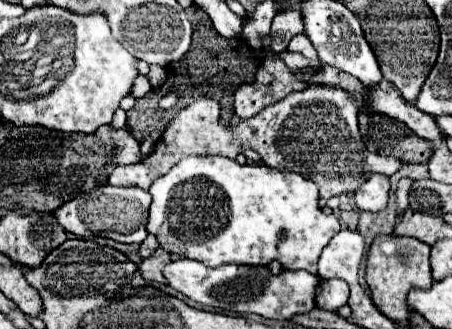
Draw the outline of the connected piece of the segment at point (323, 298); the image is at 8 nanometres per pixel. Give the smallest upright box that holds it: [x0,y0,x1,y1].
[316,279,350,311]

